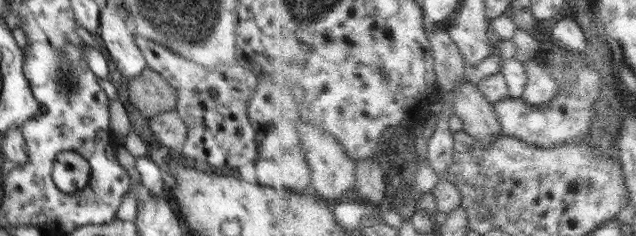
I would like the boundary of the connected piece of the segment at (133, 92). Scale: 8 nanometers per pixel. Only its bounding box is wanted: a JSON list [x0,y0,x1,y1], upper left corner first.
[129,67,177,118]

